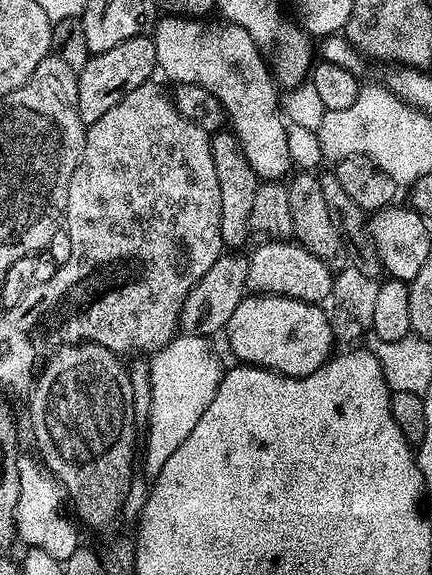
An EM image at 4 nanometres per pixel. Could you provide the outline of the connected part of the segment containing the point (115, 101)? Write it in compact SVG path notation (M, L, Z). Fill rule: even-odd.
M148 34L131 37L131 41L123 41L123 45L115 45L115 49L107 49L107 53L90 55L87 65L80 68L77 75L79 117L88 125L99 121L111 105L119 105L127 93L139 89L139 85L150 82L158 70L157 54L152 38Z

